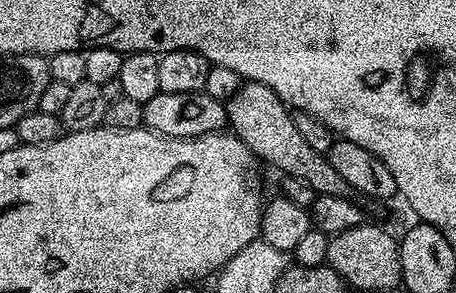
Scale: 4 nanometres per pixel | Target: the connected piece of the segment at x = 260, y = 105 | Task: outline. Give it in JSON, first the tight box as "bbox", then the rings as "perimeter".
{"bbox":[225,81,352,196],"perimeter":[[[250,81],[240,82],[233,97],[229,97],[225,101],[225,106],[227,108],[227,127],[250,149],[251,154],[260,164],[268,163],[269,166],[276,167],[281,173],[280,176],[297,177],[297,181],[305,181],[305,185],[309,185],[309,189],[313,189],[316,195],[350,196],[352,194],[351,187],[345,185],[345,181],[341,181],[341,176],[334,171],[333,165],[329,165],[326,155],[317,153],[317,149],[311,148],[305,142],[305,137],[301,137],[297,125],[293,125],[292,112],[283,99],[277,97],[277,93],[273,93],[273,89],[269,89],[269,85]]]}

